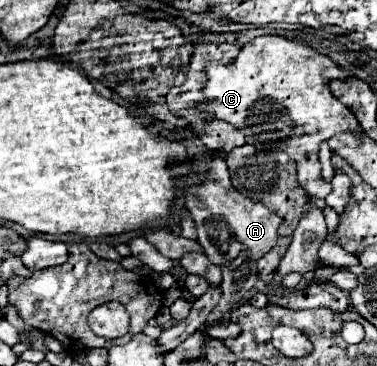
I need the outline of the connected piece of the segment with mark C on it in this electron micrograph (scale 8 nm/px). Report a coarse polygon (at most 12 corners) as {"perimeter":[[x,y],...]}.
{"perimeter":[[258,36],[208,62],[194,108],[278,146],[312,198],[318,144],[360,130],[338,64]]}

